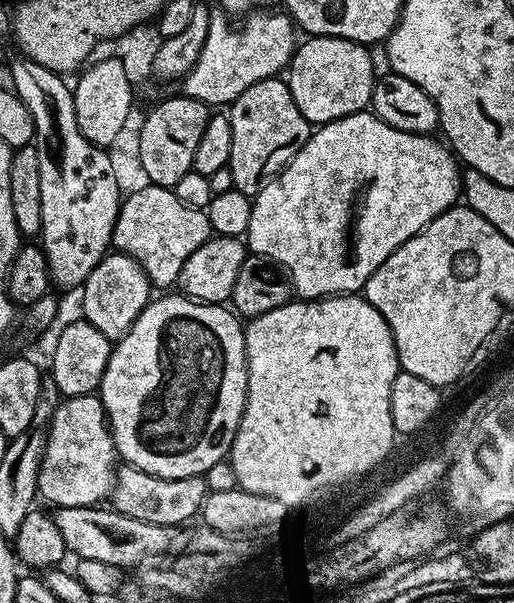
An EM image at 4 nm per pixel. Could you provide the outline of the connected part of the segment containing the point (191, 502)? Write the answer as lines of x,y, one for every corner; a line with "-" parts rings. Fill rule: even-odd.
123,463
118,466
109,501
118,513
141,517
145,523
179,527
182,521
187,521
194,513
196,516
200,512
207,494
207,484
203,482
202,476
166,481

